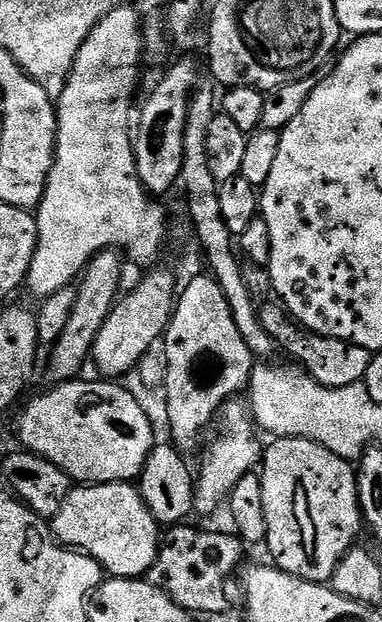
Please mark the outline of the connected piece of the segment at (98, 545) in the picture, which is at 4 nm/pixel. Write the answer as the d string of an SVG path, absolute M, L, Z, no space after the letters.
M131 482L73 486L50 526L63 546L91 555L109 576L117 579L147 576L162 542L161 524L156 522L146 501Z

